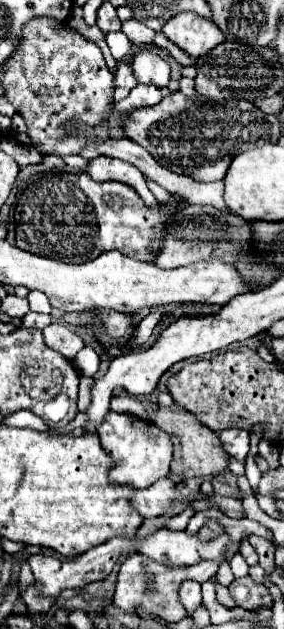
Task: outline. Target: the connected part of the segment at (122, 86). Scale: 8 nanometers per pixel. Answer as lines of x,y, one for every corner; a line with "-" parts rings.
124,61
118,63
118,69
116,69
116,75
114,75
114,99
120,101
124,97
128,97
128,93
138,85
136,77
132,75
132,67

